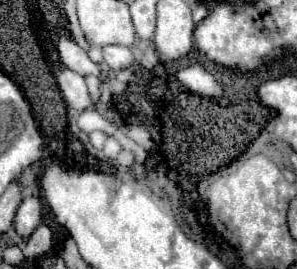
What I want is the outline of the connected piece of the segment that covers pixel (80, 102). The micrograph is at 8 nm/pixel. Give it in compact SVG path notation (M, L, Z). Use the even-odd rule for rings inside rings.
M63 63L55 69L55 77L57 77L57 85L69 109L83 111L89 107L89 91L85 85L85 77L71 71Z

